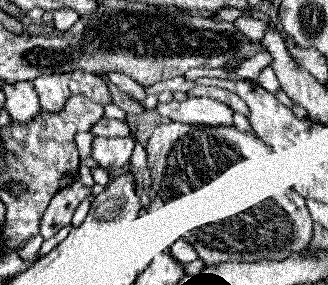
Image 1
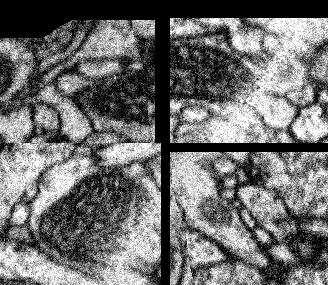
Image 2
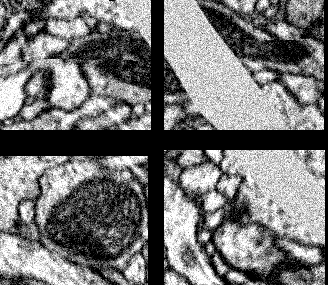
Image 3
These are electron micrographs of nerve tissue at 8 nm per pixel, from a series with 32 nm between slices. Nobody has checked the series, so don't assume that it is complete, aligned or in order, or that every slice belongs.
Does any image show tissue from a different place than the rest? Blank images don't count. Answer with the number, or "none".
none

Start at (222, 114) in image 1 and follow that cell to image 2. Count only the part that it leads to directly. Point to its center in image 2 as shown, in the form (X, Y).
(140, 148)

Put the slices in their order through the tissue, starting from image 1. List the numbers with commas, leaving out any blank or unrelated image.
1, 2, 3

